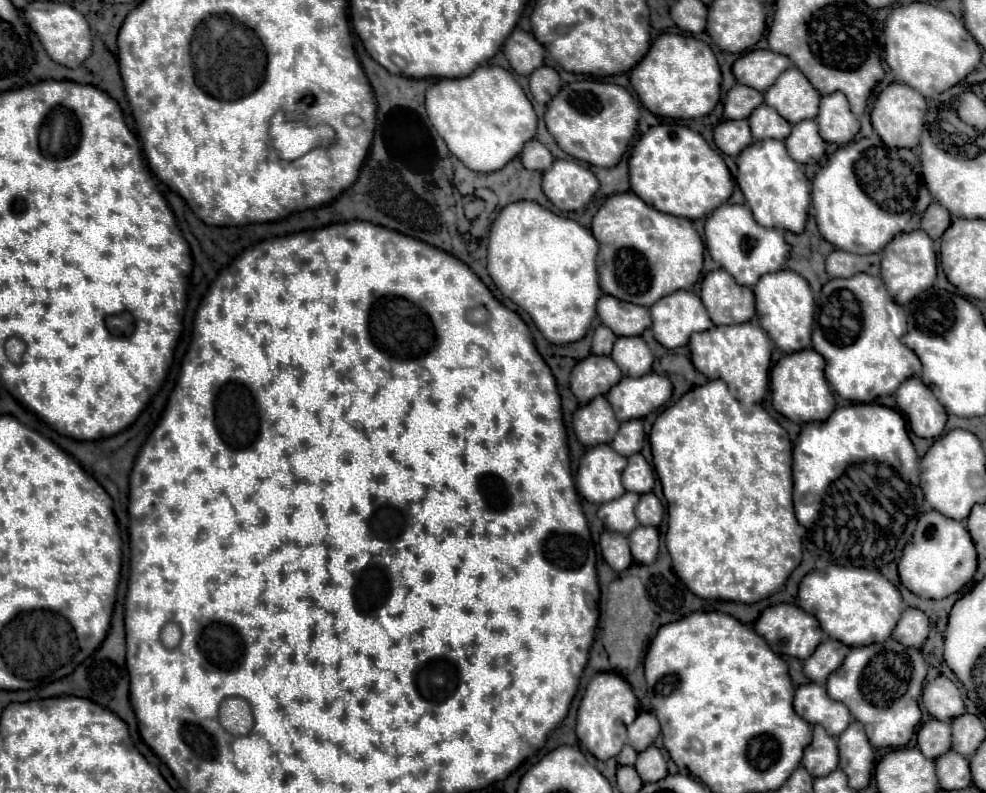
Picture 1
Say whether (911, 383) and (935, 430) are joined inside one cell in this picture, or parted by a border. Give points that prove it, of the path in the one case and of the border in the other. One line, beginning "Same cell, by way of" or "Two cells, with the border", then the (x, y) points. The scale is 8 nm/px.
Same cell, by way of (933, 426)

